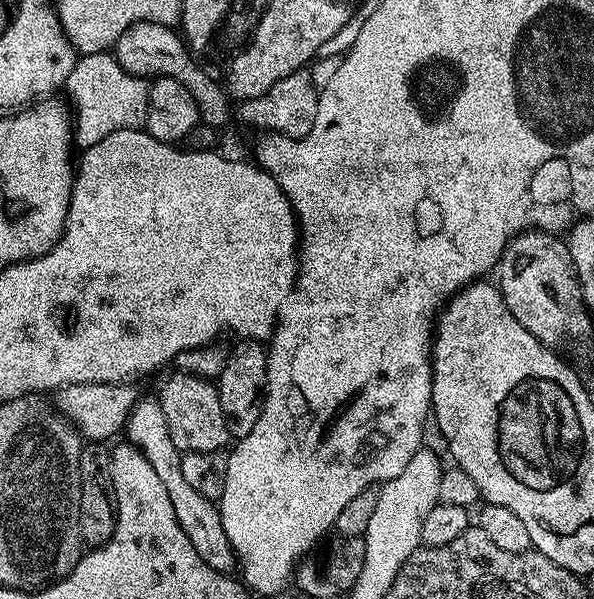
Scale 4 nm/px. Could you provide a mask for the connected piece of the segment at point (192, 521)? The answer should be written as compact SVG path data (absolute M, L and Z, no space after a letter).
M138 399L125 422L123 432L124 435L129 435L126 437L141 449L147 462L155 466L155 474L159 474L163 487L171 497L171 506L175 506L175 518L179 518L179 526L183 534L187 534L191 546L195 546L195 554L199 554L199 558L203 558L207 566L226 574L232 573L235 568L235 557L223 534L221 509L214 501L203 498L203 494L197 494L194 488L183 479L181 451L175 446L175 442L171 442L171 430L167 430L167 417L163 414L160 399Z

